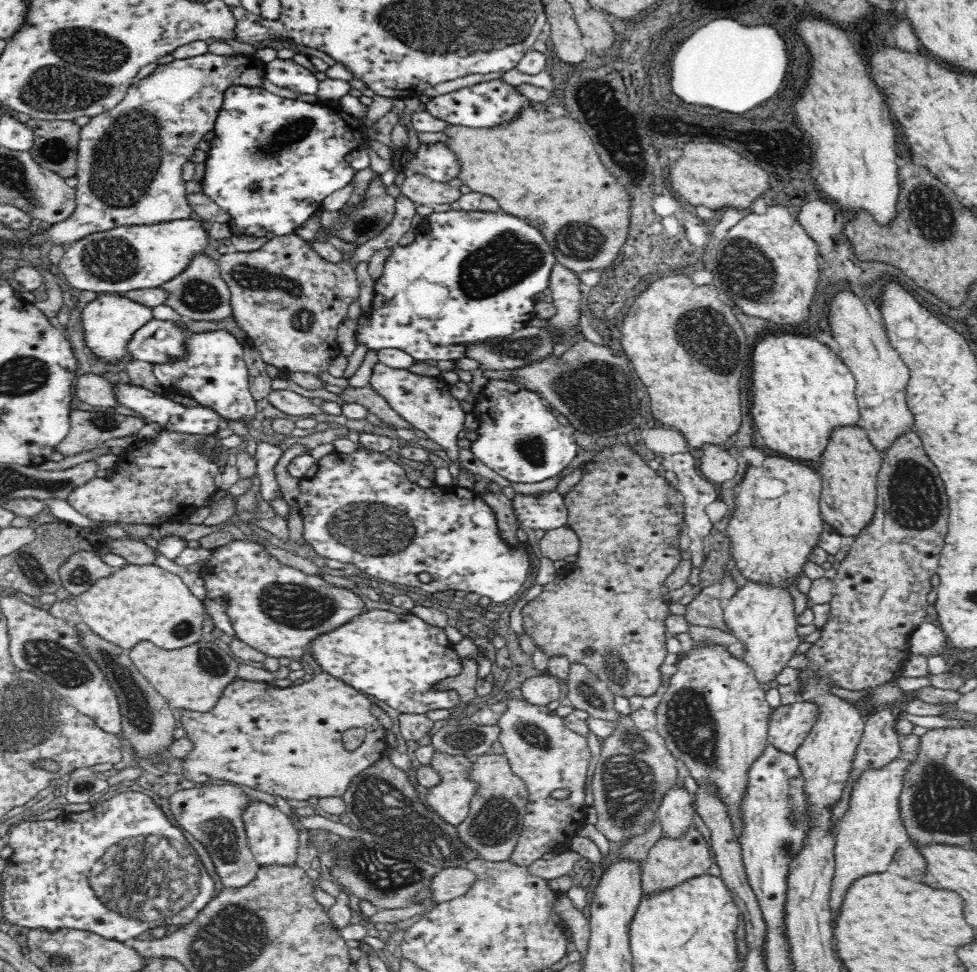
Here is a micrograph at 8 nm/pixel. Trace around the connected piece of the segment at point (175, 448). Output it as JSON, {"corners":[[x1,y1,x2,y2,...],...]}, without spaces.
{"corners":[[162,429,158,437,152,440,138,440,120,451,111,477,94,477,92,480,78,485,67,496,70,506,78,513,101,521,104,524,149,524,159,525,163,522,184,521,202,506,211,504,211,497,219,488,216,486,216,474,219,466,210,461,202,453,200,445,207,441,209,435,180,433]]}

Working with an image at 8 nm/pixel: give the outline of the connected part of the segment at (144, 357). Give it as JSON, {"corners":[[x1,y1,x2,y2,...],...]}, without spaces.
{"corners":[[152,319,136,330,128,340,132,358,152,365,170,363,185,355,185,340,192,334,177,324,179,321]]}

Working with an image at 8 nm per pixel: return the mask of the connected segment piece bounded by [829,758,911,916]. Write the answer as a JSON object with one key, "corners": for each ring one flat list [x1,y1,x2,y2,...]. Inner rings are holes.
{"corners":[[896,758,879,769,867,768,856,779,850,796,849,807,840,818,834,834,835,872,829,897,830,910,839,913,844,895,855,880,861,876,884,872,901,845,909,842,908,831,900,815,900,794,904,774,911,762]]}

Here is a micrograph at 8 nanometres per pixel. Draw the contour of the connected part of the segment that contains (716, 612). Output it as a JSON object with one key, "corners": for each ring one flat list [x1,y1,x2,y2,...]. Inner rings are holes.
{"corners":[[701,592,686,605,684,619,687,619,690,625,716,628,730,633,731,631,723,618,724,604,725,602,721,599,704,595]]}

